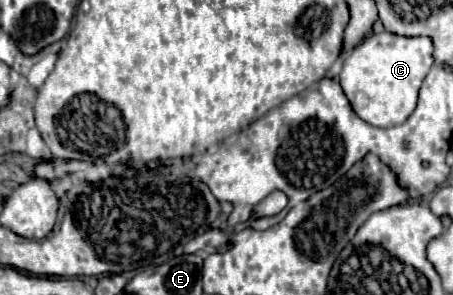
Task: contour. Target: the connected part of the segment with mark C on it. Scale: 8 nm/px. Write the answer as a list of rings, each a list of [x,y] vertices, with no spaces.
[[[389,31],[369,35],[343,61],[341,87],[353,111],[375,127],[405,123],[417,107],[425,75],[433,65],[433,41],[429,37],[401,37]]]

